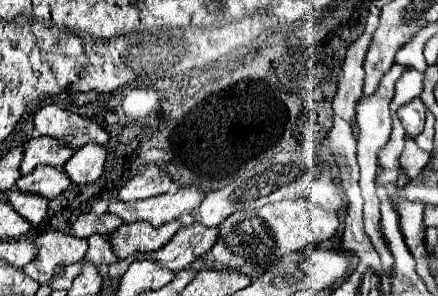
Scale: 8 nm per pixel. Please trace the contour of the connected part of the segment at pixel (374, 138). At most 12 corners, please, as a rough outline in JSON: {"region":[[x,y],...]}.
{"region":[[396,64],[378,90],[358,102],[358,164],[364,224],[382,266],[394,256],[380,232],[378,154],[390,140],[394,84],[408,66]]}

